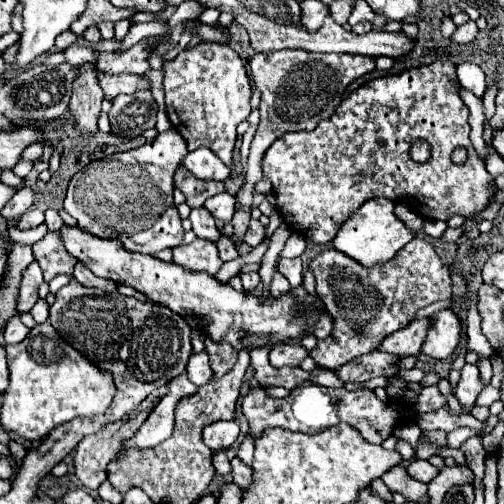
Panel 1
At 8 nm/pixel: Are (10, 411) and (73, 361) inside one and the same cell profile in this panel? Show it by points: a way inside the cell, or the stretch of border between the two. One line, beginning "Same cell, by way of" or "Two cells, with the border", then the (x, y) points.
Same cell, by way of (62, 379)

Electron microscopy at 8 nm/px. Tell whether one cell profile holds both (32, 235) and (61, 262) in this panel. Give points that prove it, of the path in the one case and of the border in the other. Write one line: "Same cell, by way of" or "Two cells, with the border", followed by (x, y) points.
Two cells, with the border (32, 245), (36, 244), (39, 240), (41, 240), (41, 238), (44, 238), (50, 232)

